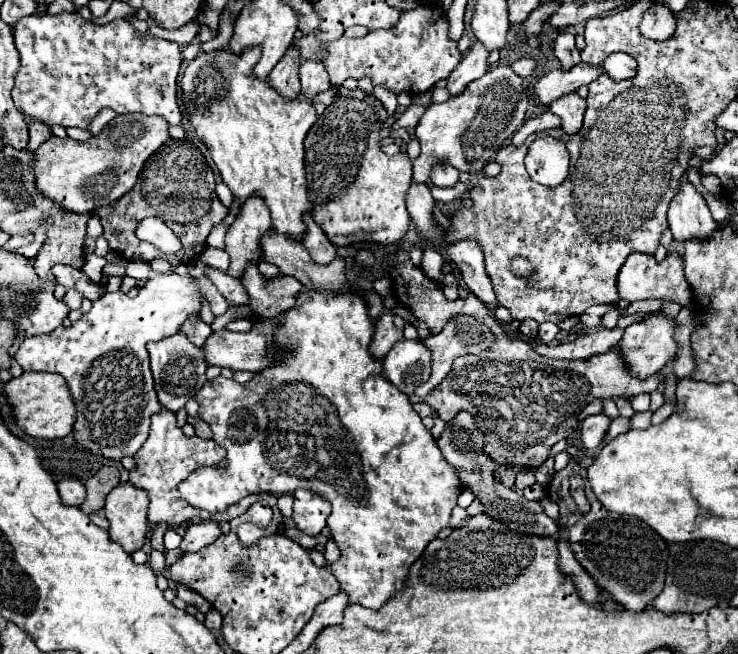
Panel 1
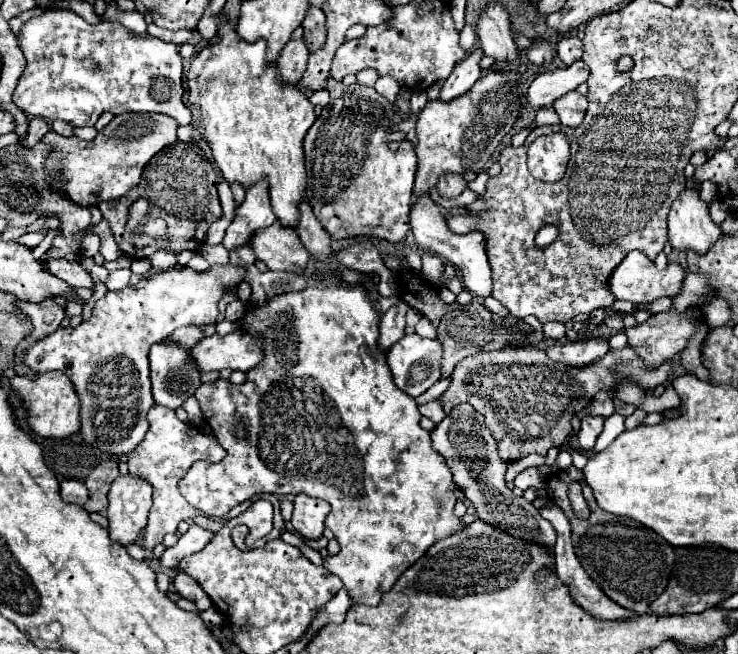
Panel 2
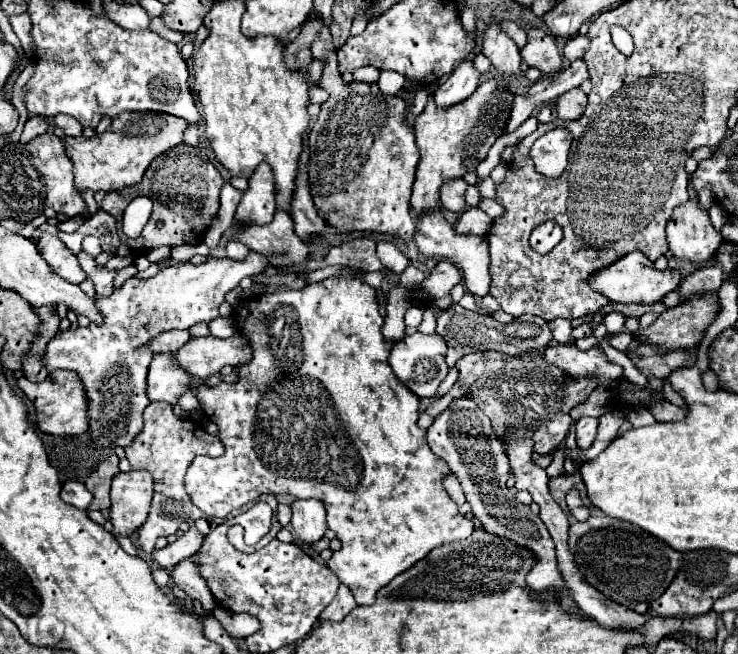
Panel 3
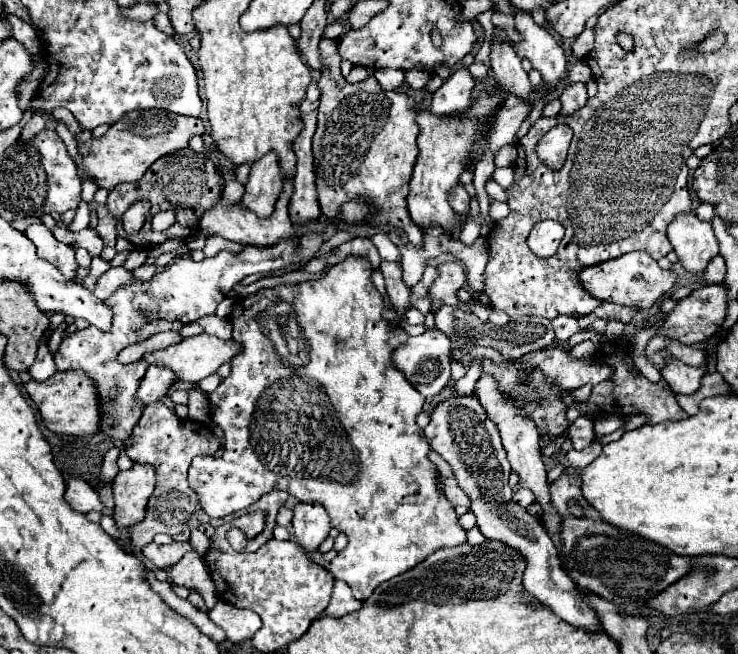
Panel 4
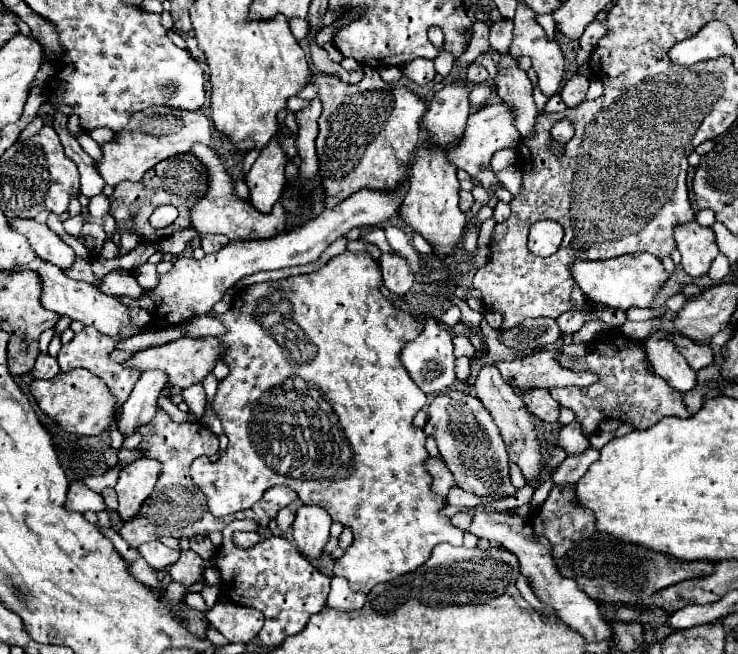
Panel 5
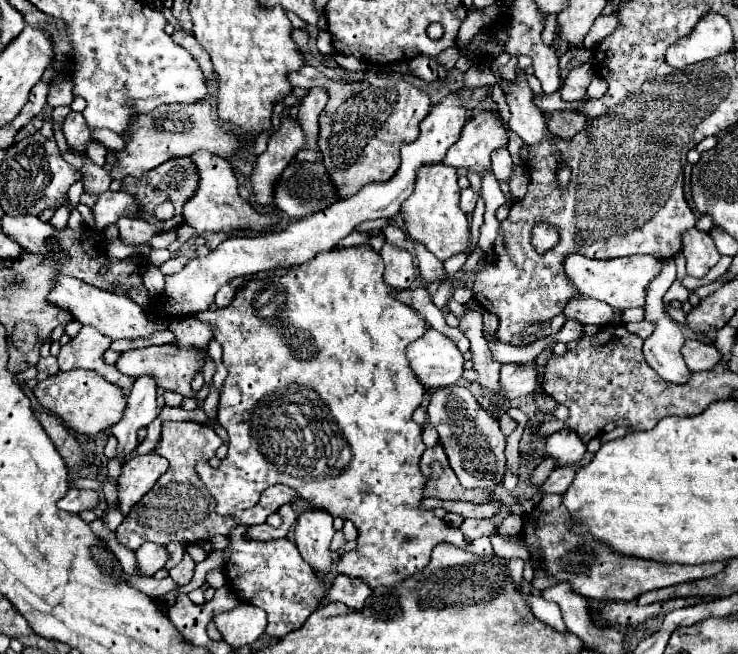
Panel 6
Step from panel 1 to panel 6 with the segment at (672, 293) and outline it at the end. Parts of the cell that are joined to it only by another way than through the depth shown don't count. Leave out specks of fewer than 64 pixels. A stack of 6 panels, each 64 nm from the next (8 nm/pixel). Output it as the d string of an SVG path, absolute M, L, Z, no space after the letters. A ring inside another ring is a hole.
M570 254L564 260L564 272L568 280L574 284L580 296L588 296L600 302L610 304L616 310L626 310L634 306L642 306L646 296L646 286L652 278L658 276L662 262L654 256L628 256L614 260L592 260L582 254Z

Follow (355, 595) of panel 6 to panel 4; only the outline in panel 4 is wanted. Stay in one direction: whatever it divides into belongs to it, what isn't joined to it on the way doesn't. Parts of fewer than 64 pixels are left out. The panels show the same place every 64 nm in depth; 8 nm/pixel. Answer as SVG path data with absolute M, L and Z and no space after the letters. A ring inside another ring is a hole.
M336 580L330 604L326 608L326 614L330 614L330 616L346 616L346 614L358 610L360 606L362 606L362 602L352 596L350 586L346 582L342 582L342 580Z

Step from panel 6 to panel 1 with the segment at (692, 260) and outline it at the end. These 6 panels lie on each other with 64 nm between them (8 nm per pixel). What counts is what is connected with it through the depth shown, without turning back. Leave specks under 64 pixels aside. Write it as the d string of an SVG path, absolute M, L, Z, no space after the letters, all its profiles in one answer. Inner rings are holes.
M690 182L681 185L680 192L674 196L668 208L668 224L672 236L676 242L706 242L720 226L710 216L708 204L702 194L698 194Z

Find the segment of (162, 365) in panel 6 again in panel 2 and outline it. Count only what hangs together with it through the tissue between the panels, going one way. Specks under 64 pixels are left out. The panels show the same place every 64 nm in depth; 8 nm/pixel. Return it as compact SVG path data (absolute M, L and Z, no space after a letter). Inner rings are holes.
M234 330L234 334L228 336L214 334L202 338L196 346L188 348L188 354L202 374L224 368L246 372L258 364L258 358L262 358L262 346L252 334Z

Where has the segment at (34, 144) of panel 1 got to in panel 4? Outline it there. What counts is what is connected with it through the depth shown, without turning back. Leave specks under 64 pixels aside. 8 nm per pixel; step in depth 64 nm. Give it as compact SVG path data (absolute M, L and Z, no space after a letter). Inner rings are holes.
M34 114L34 118L24 126L24 130L22 130L22 140L30 140L32 136L36 136L40 130L44 130L44 118L40 116L40 114Z

